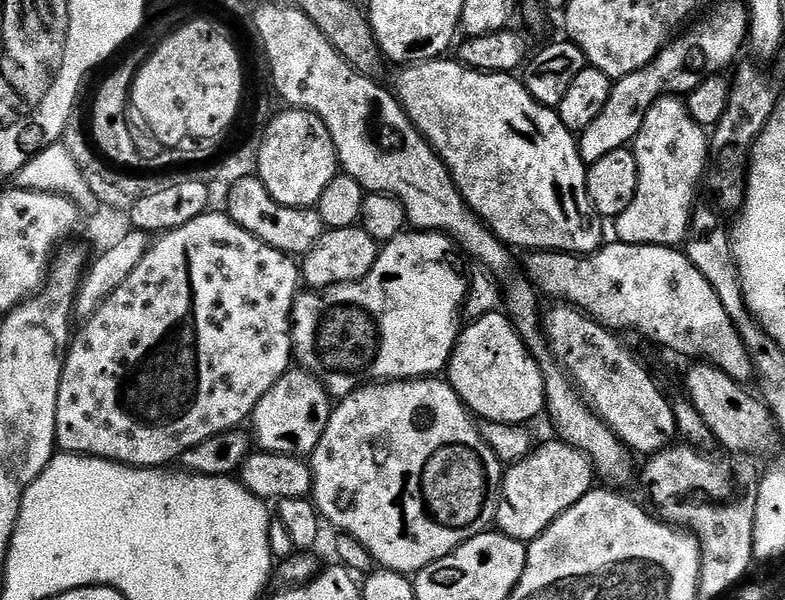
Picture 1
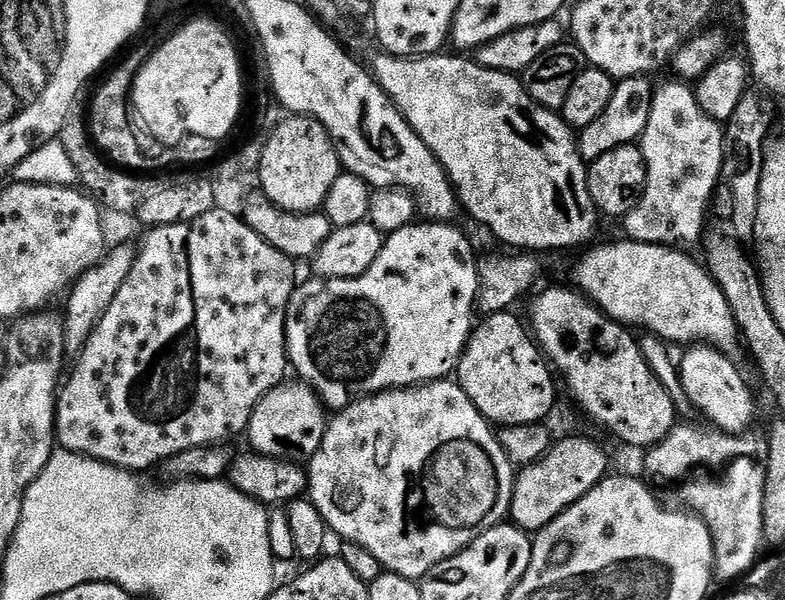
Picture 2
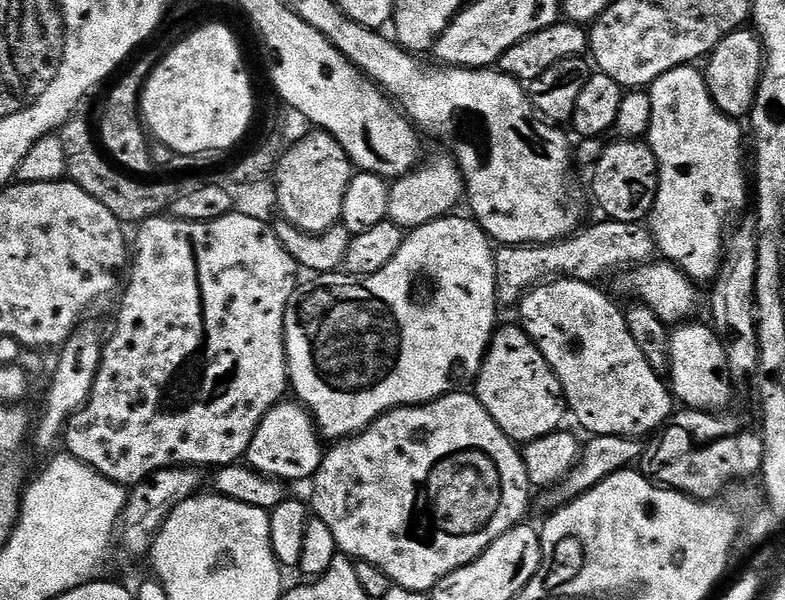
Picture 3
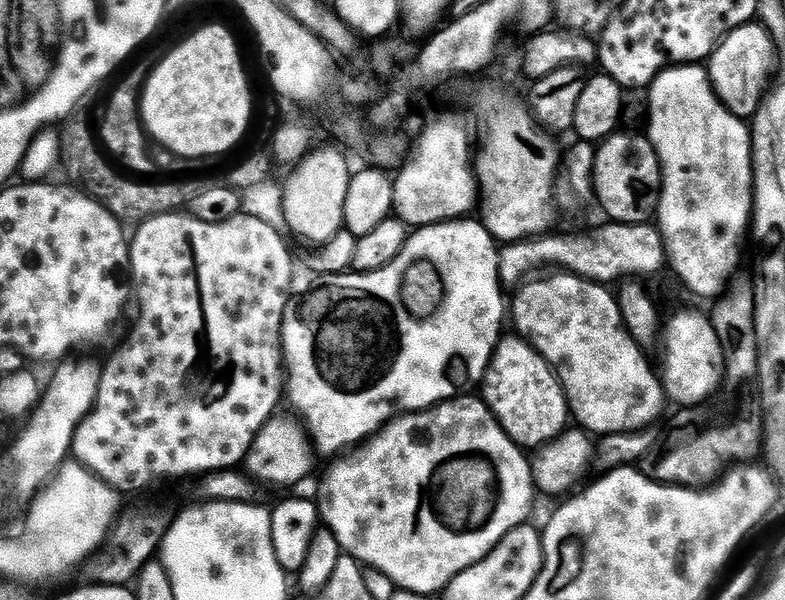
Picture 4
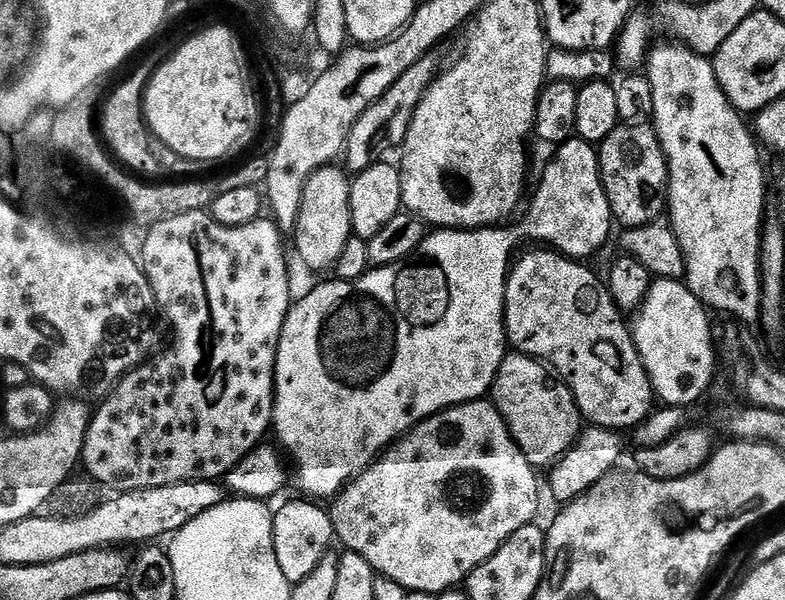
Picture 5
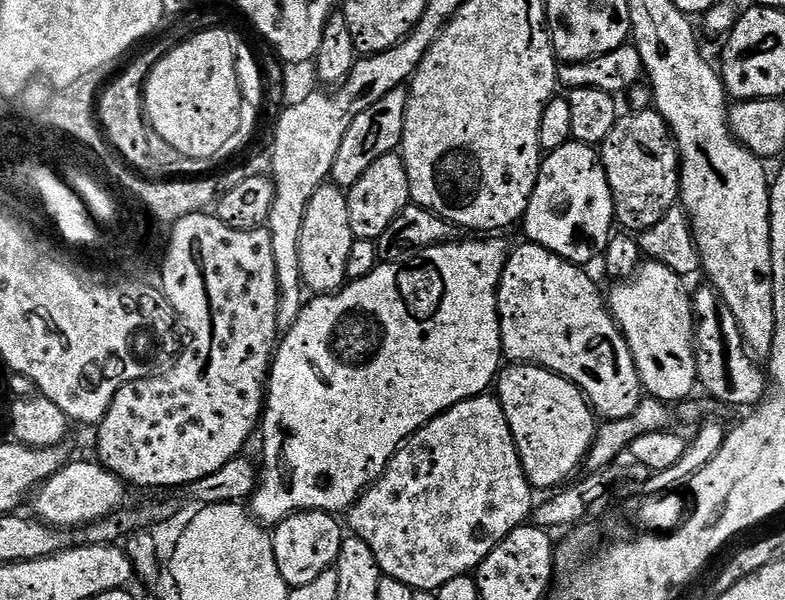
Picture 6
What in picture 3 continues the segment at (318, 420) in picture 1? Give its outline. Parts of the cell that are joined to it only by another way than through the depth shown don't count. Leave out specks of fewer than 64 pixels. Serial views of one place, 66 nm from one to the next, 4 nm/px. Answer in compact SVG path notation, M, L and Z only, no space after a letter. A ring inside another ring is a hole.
M281 402L275 404L262 418L245 459L249 467L264 476L272 476L285 482L315 477L323 460L323 447L320 448L320 436L312 413L299 402Z

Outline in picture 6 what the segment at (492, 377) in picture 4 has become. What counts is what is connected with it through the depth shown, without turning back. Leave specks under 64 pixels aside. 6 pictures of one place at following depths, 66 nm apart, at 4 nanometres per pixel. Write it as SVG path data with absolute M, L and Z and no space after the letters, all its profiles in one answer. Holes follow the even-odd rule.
M512 362L499 373L494 392L506 414L529 484L536 490L567 485L580 464L582 468L587 461L598 427L598 417L578 385L539 364Z

